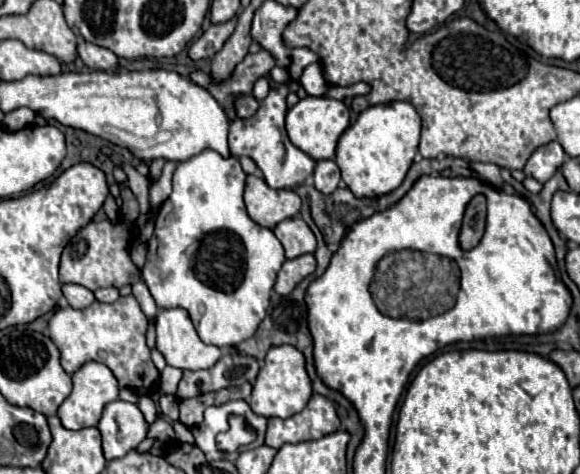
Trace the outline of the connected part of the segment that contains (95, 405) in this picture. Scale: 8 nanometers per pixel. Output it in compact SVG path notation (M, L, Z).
M85 362L73 374L73 392L59 406L57 416L61 418L61 424L69 430L81 430L81 428L87 428L87 426L97 426L105 404L109 404L117 398L119 398L119 382L113 376L113 372L101 362Z

